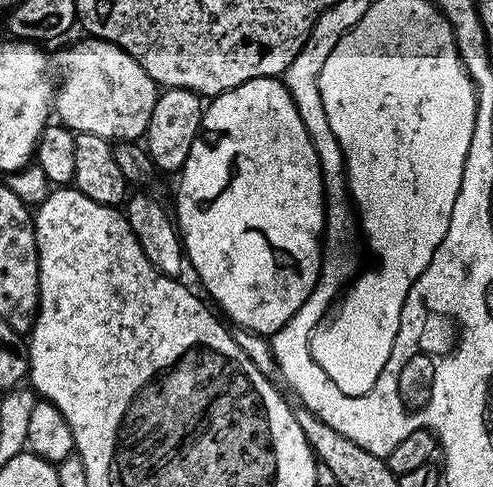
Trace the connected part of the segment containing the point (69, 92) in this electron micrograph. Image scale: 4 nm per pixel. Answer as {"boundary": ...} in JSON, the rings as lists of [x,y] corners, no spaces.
{"boundary":[[[85,37],[73,47],[67,47],[53,55],[57,67],[57,84],[53,93],[53,111],[58,122],[73,133],[100,135],[110,141],[140,140],[147,132],[153,104],[159,94],[159,87],[148,72],[123,48],[107,40]]]}

